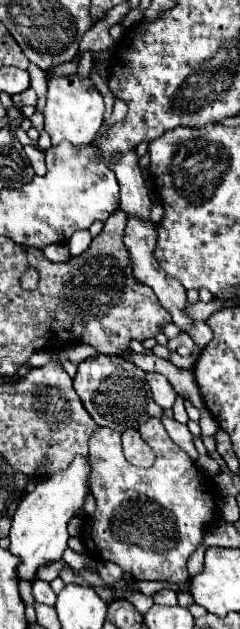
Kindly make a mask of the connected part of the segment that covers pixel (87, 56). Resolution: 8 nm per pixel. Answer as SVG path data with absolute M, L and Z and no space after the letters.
M82 51L80 53L80 59L78 59L78 77L88 77L90 71L92 71L92 63L94 63L94 57L92 57L92 51Z

